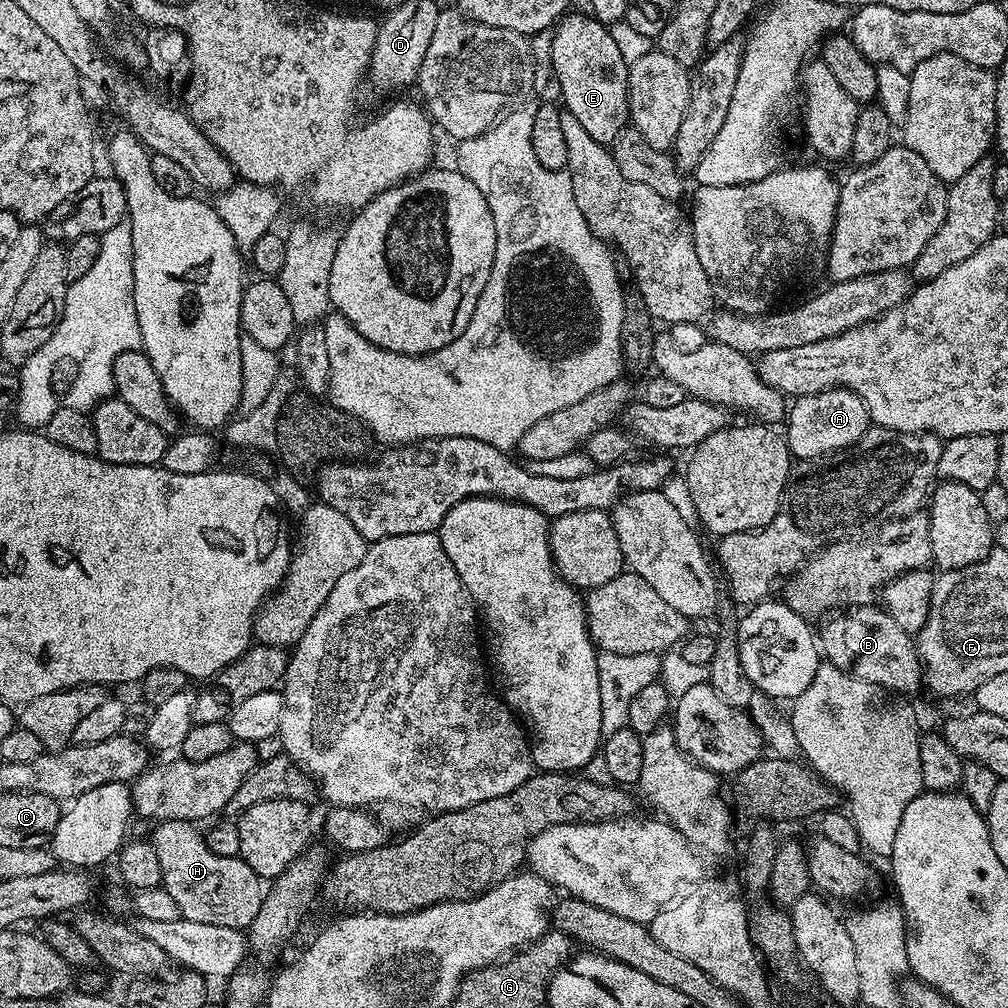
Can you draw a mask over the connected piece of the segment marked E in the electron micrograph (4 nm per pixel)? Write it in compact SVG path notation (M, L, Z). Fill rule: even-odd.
M575 12L565 15L551 33L550 69L556 75L556 84L560 87L566 111L574 114L578 122L582 122L582 127L588 131L590 138L608 146L618 138L630 120L629 61L624 60L620 53L620 44L612 37L613 29L609 25L598 22L591 14L584 13L583 16L582 13Z

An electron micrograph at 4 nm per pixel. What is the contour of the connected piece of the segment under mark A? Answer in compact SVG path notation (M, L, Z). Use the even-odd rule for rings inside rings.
M828 388L825 392L798 396L786 412L788 451L797 461L816 460L849 448L870 427L868 411L849 388Z

